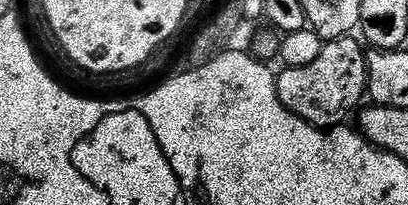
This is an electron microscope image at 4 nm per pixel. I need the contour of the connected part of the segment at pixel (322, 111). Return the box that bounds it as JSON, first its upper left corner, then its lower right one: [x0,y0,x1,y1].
[277,35,368,130]

